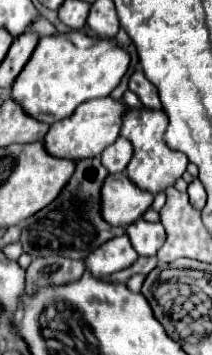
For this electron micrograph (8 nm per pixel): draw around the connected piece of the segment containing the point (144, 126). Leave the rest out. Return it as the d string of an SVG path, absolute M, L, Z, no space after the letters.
M128 110L124 124L122 124L122 132L120 136L124 136L126 140L132 142L134 146L134 156L132 162L126 166L126 176L140 188L146 190L150 194L158 194L164 192L166 188L174 186L174 182L184 174L186 166L188 166L188 158L182 152L170 150L164 142L164 132L168 126L168 116L162 110Z

